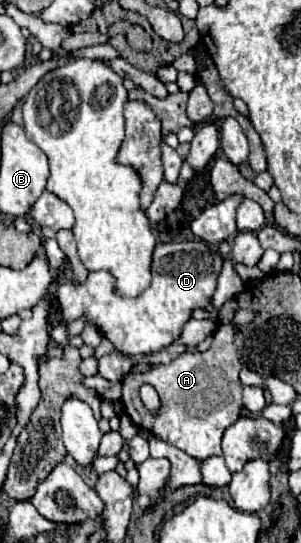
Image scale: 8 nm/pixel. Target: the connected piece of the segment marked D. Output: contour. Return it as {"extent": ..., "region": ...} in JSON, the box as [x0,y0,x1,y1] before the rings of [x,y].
{"extent":[55,243,221,353],"region":[[[159,243],[151,261],[153,281],[141,295],[133,299],[117,295],[109,271],[91,271],[83,283],[75,277],[59,283],[55,297],[61,305],[65,325],[75,319],[85,319],[87,325],[93,323],[121,353],[157,353],[181,335],[183,325],[191,319],[195,309],[203,309],[211,301],[219,271],[221,255],[207,243]]]}

